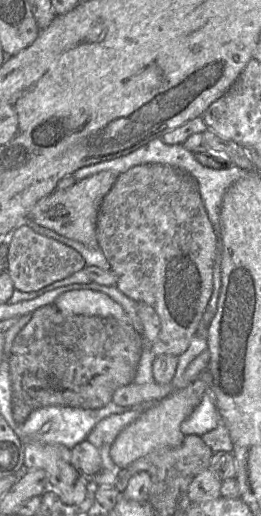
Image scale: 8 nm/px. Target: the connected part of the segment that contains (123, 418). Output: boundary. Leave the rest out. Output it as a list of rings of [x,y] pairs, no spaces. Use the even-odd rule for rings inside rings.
[[[138,404],[129,411],[114,414],[104,418],[92,429],[86,440],[93,444],[99,451],[102,470],[119,471],[120,468],[110,456],[110,449],[119,433],[129,424],[134,422],[150,404]]]

